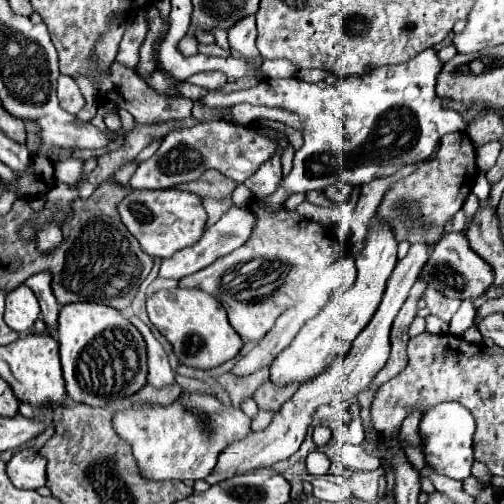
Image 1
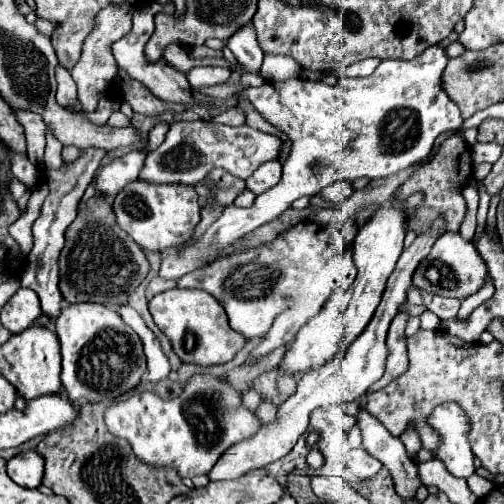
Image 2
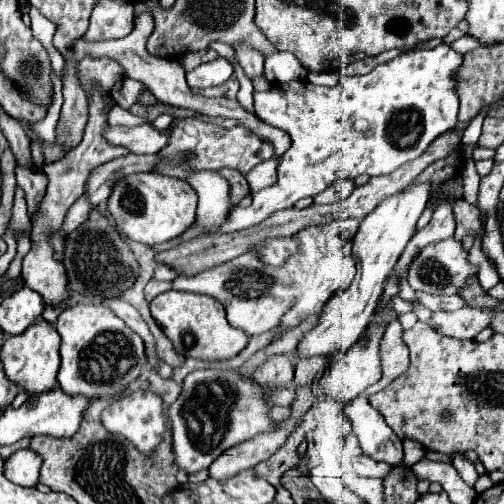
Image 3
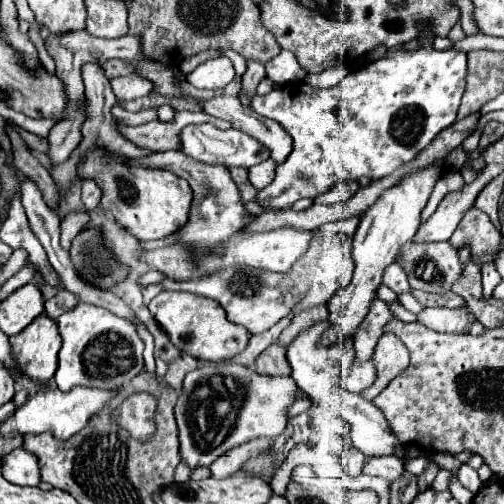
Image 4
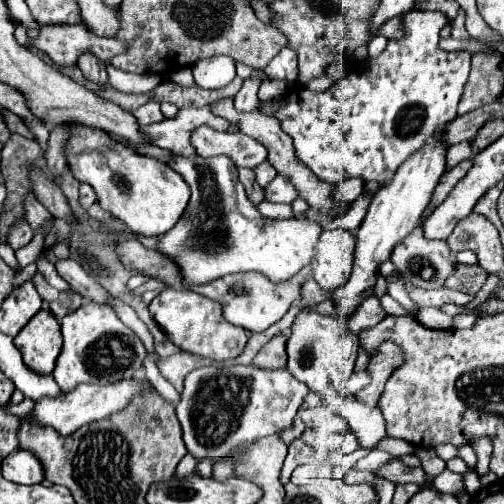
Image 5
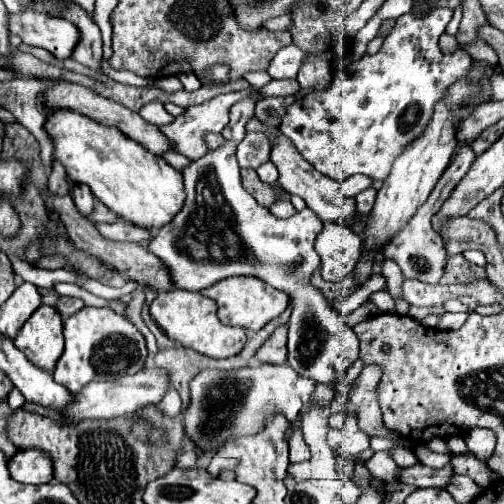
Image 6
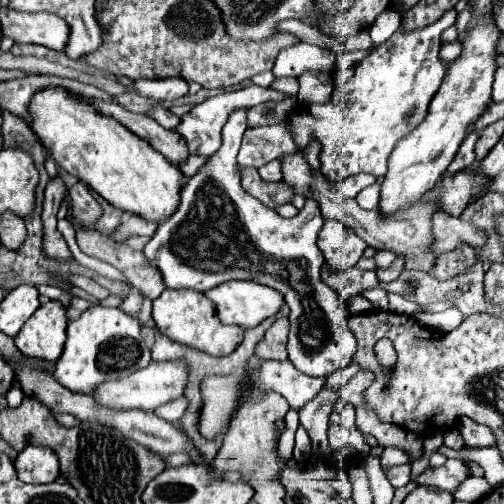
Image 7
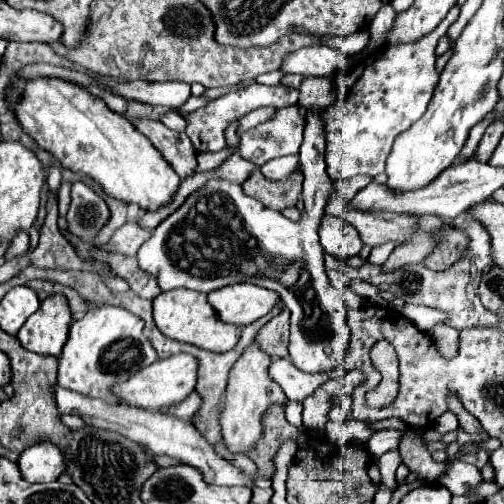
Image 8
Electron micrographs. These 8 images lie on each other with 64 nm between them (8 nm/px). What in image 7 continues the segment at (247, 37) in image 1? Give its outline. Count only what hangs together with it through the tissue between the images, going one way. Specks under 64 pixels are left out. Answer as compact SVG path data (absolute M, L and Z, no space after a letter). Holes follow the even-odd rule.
M236 110L222 128L224 142L220 150L212 154L208 164L202 166L200 172L186 182L178 210L164 222L164 240L150 240L142 250L144 258L148 260L148 264L160 270L166 288L192 288L198 292L208 292L228 280L256 280L258 284L278 290L290 308L290 362L308 376L328 376L330 372L346 368L350 364L356 352L356 340L346 324L350 312L344 300L340 300L340 296L336 296L336 292L332 292L332 288L328 288L320 276L320 268L324 264L324 256L320 256L320 250L316 248L318 232L324 226L320 206L312 198L312 192L308 192L300 214L294 218L282 218L276 210L260 204L260 200L246 194L240 186L236 164L236 154L244 130L246 110Z

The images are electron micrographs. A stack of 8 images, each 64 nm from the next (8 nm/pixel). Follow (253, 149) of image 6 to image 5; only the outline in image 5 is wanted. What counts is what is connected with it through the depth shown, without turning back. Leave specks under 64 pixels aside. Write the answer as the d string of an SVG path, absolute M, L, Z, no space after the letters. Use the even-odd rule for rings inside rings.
M202 126L196 132L192 132L192 146L202 158L226 154L238 166L244 166L244 168L256 168L266 160L266 154L268 154L264 144L256 142L254 138L242 132L236 132L236 134L218 132L208 126Z

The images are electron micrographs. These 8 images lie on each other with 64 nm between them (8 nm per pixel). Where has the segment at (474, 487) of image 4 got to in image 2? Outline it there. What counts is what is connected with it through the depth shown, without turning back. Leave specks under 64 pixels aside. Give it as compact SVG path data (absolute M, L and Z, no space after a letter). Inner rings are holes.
M452 402L440 404L438 408L434 408L432 416L428 418L428 424L432 424L432 428L436 428L442 436L442 446L434 454L446 464L446 468L454 476L458 478L472 476L474 456L466 438L468 418L464 416L464 412Z

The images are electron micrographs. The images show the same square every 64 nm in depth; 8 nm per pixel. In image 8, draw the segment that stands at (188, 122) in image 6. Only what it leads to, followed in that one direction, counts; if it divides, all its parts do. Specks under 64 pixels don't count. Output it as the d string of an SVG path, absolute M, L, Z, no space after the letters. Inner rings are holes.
M250 84L244 88L238 88L234 92L228 92L226 96L220 96L218 100L212 100L208 106L198 108L196 112L192 112L188 116L188 126L186 126L186 134L192 140L196 152L218 152L226 148L226 140L224 140L224 132L228 128L228 124L232 124L232 120L238 120L242 116L246 116L248 112L256 110L256 108L286 108L286 106L294 106L298 104L298 96L300 92L296 88L288 88L288 86L264 86L264 84Z

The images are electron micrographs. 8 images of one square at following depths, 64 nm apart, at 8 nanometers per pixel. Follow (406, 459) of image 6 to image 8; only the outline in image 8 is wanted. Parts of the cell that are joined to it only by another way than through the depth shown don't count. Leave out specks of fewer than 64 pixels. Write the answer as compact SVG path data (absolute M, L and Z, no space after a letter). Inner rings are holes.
M390 450L386 454L382 454L378 458L378 468L380 468L380 476L382 476L382 486L388 490L394 490L398 486L396 482L396 468L400 466L400 454L398 450Z

